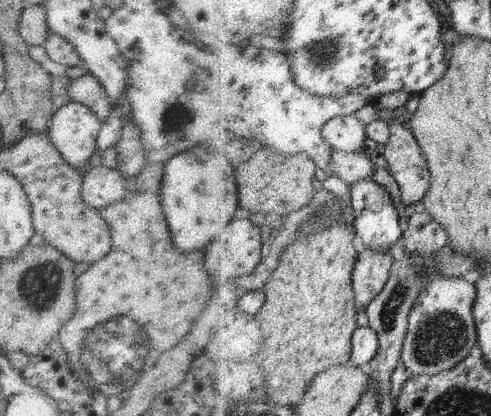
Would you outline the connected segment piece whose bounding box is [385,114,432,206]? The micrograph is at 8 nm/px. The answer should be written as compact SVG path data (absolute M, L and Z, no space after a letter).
M386 116L392 129L391 141L386 145L385 158L391 173L398 180L402 189L402 198L406 206L414 206L425 200L428 190L432 188L432 174L428 158L422 152L415 132L404 128L401 123Z

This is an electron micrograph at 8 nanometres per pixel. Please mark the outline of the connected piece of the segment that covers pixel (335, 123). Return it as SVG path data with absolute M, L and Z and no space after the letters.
M356 115L333 118L324 127L323 133L333 151L348 151L349 153L362 150L369 137L367 125Z

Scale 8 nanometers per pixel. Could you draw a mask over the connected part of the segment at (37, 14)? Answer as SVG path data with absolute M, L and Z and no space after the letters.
M32 5L23 9L19 22L19 33L28 46L43 45L50 35L43 5Z

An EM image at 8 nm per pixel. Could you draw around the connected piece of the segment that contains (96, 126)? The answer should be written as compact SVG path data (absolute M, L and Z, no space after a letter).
M71 100L54 112L48 128L49 141L58 149L60 156L80 171L97 150L96 138L102 123L90 107Z

